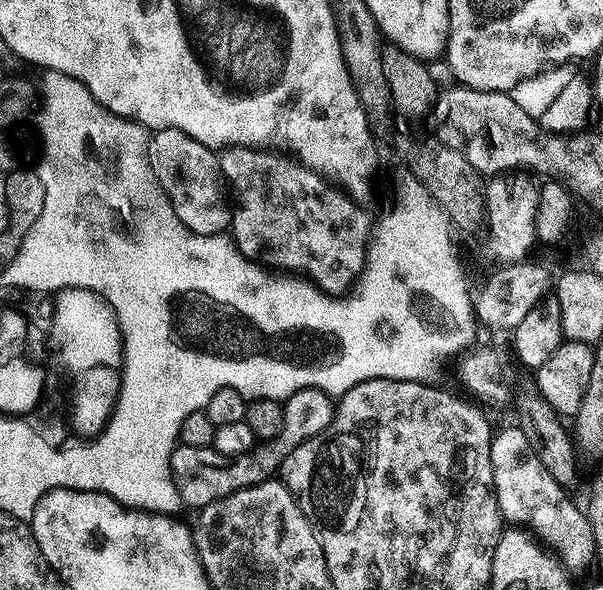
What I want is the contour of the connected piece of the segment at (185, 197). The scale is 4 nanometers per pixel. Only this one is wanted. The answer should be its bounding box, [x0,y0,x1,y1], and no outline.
[150,127,233,235]

